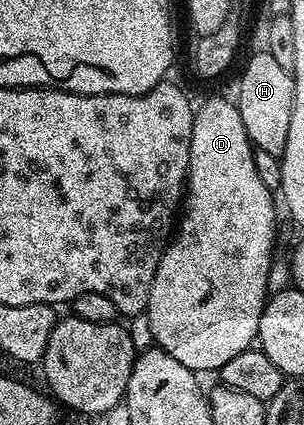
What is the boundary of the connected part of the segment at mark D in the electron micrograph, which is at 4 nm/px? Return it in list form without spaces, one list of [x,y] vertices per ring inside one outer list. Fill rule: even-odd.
[[[221,97],[207,100],[195,112],[193,135],[190,136],[190,159],[185,182],[185,200],[181,205],[181,216],[178,218],[173,236],[168,240],[167,248],[164,249],[157,263],[157,275],[153,275],[153,287],[149,287],[149,303],[145,310],[154,344],[169,355],[173,355],[177,363],[185,363],[185,367],[196,371],[202,371],[202,369],[218,371],[221,367],[225,367],[225,363],[229,363],[229,359],[241,355],[241,351],[250,349],[256,344],[261,315],[269,296],[267,280],[271,277],[271,252],[275,249],[275,201],[271,197],[274,197],[272,190],[267,189],[265,183],[261,183],[261,175],[257,175],[255,149],[248,139],[238,106],[232,100],[229,102]]]

